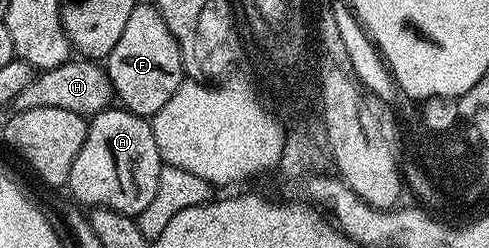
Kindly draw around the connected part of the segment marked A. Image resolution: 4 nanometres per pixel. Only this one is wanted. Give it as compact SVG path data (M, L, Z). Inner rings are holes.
M109 106L88 120L86 140L82 142L78 156L74 158L74 166L70 166L70 178L66 188L67 191L72 191L77 205L109 208L123 216L137 218L142 214L142 210L149 206L154 199L154 194L157 193L161 165L158 142L154 142L154 130L151 123L145 117L126 111L123 106Z

